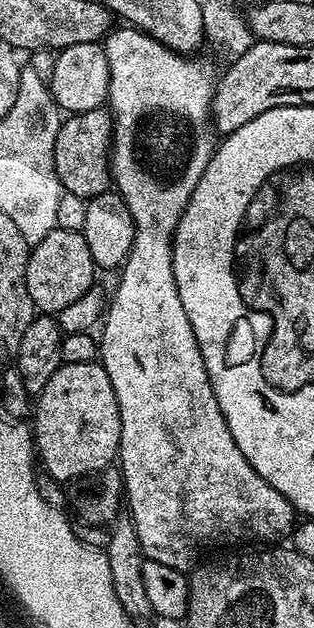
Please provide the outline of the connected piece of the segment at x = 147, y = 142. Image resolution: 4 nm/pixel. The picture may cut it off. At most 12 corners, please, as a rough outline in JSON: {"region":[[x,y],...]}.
{"region":[[103,39],[109,173],[135,224],[99,333],[146,559],[277,544],[173,234],[215,157],[215,74]]}

